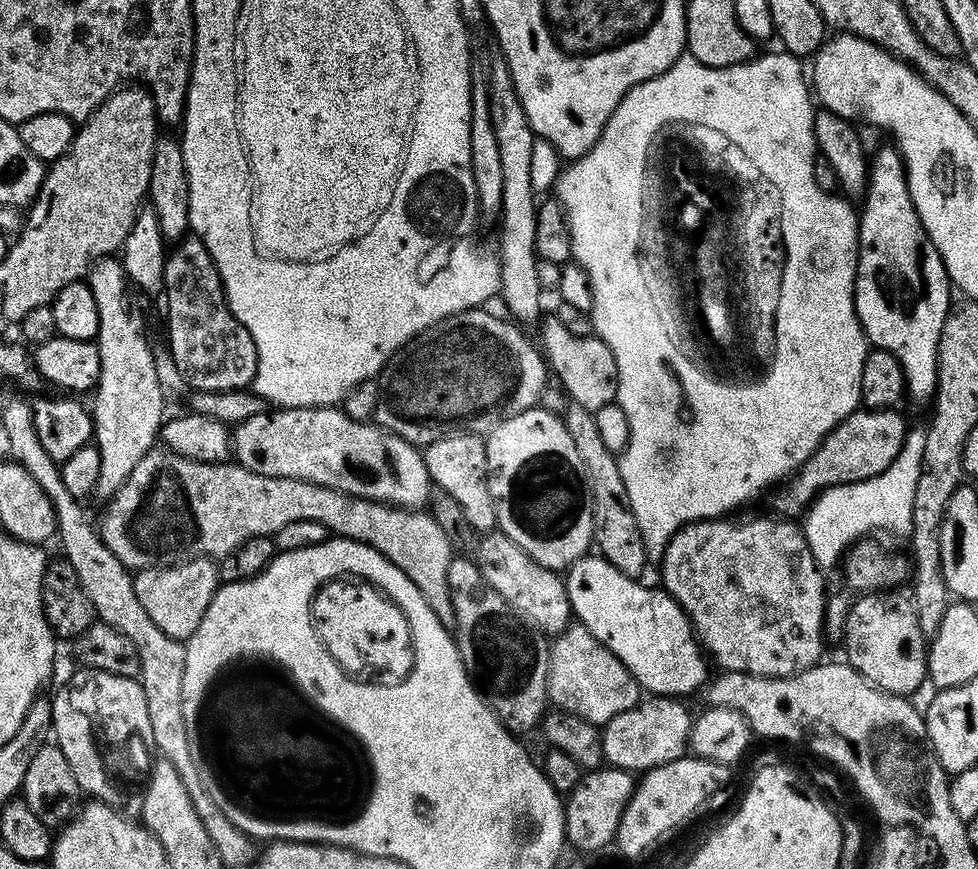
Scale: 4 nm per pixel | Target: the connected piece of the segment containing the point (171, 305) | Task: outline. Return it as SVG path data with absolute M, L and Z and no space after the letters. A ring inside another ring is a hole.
M195 234L185 236L173 248L176 249L173 252L171 249L164 261L164 287L162 289L162 296L168 299L168 348L172 351L173 366L180 371L180 376L189 384L189 389L198 392L238 392L247 389L251 385L252 379L256 377L256 367L258 366L258 354L254 346L254 338L250 338L246 326L242 326L242 322L238 322L238 318L234 318L232 311L218 299L218 294L223 293L224 284L220 280L220 271L210 254L210 250L206 250L206 246L200 240L200 237Z

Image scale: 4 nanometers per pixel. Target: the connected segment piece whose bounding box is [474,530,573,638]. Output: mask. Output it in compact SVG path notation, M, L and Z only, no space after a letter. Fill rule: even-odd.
M493 530L489 536L481 538L474 559L480 569L483 583L487 584L533 633L544 638L555 638L568 627L573 614L563 579L553 569L544 568L534 562L534 558L527 556L510 537L499 530Z

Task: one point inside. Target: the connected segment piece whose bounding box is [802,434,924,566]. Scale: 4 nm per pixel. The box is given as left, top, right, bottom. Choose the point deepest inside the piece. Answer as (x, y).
(839, 515)

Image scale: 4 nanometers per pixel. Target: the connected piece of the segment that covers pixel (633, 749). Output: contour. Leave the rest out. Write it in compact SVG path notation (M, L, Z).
M652 696L641 699L640 703L630 710L615 715L601 729L600 746L603 759L611 767L640 774L649 772L652 768L658 767L659 764L669 764L671 760L679 760L681 756L685 755L686 749L689 747L694 719L693 713L688 713L688 708L684 704L687 703L680 698Z

